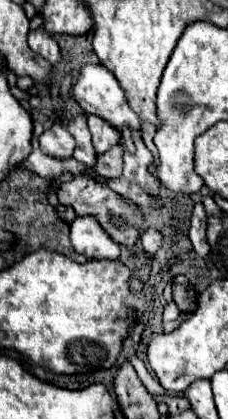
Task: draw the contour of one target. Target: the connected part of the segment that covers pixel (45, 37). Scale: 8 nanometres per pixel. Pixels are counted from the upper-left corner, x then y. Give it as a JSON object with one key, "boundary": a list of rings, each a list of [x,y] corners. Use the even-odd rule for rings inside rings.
{"boundary":[[[38,27],[36,31],[28,33],[28,45],[38,55],[42,55],[44,59],[48,59],[52,65],[56,65],[60,61],[60,47],[58,47],[58,43],[42,27]]]}

